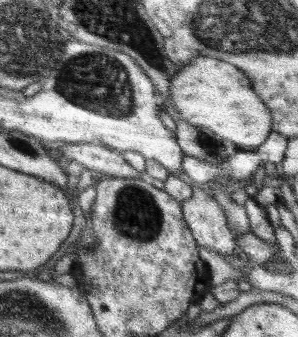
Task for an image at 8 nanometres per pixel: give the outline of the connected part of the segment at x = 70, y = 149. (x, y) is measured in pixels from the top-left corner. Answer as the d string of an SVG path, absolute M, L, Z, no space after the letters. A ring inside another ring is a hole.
M71 144L61 147L59 151L67 163L76 161L93 171L96 176L137 177L149 180L145 171L140 173L139 169L128 165L125 157L120 157L118 151L112 151L104 145Z

